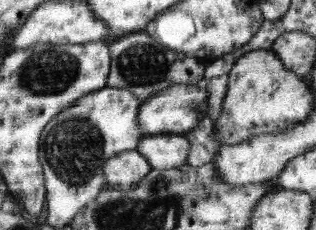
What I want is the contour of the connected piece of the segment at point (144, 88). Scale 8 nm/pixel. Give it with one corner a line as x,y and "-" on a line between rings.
144,31
113,39
109,45
112,60
107,86
131,90
141,101
175,85
201,84
206,76
205,61
186,53
174,52

